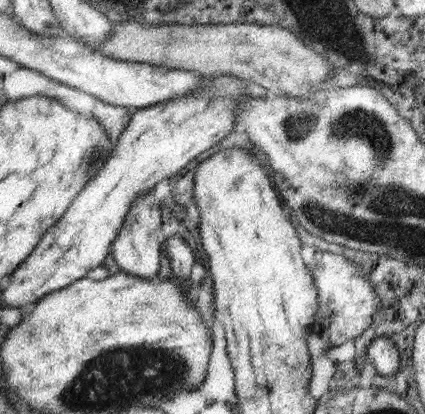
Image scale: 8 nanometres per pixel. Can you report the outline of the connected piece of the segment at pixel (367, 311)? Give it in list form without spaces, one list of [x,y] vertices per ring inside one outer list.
[[[318,252],[307,268],[318,291],[318,312],[305,337],[316,358],[328,344],[336,347],[359,337],[373,323],[373,316],[380,310],[380,298],[374,294],[374,288],[366,278],[368,272],[344,256]]]

